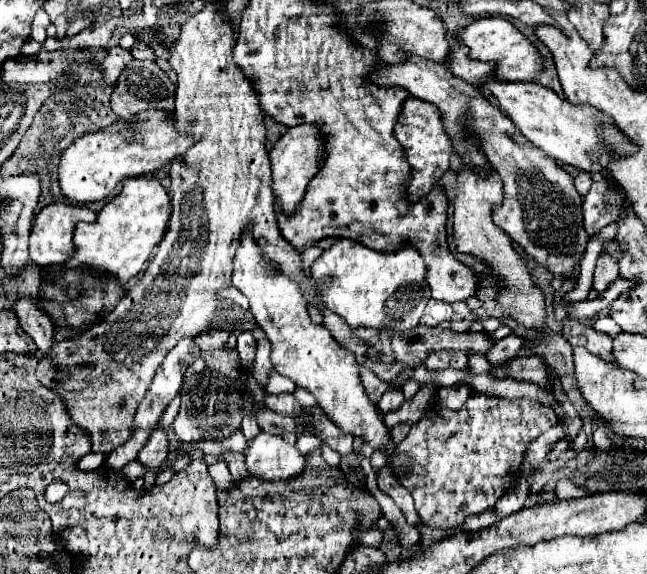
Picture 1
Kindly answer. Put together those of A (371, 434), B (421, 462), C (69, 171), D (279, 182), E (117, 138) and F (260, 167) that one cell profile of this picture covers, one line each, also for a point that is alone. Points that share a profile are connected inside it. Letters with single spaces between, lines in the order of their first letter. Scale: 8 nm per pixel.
A
B
C E
D
F

